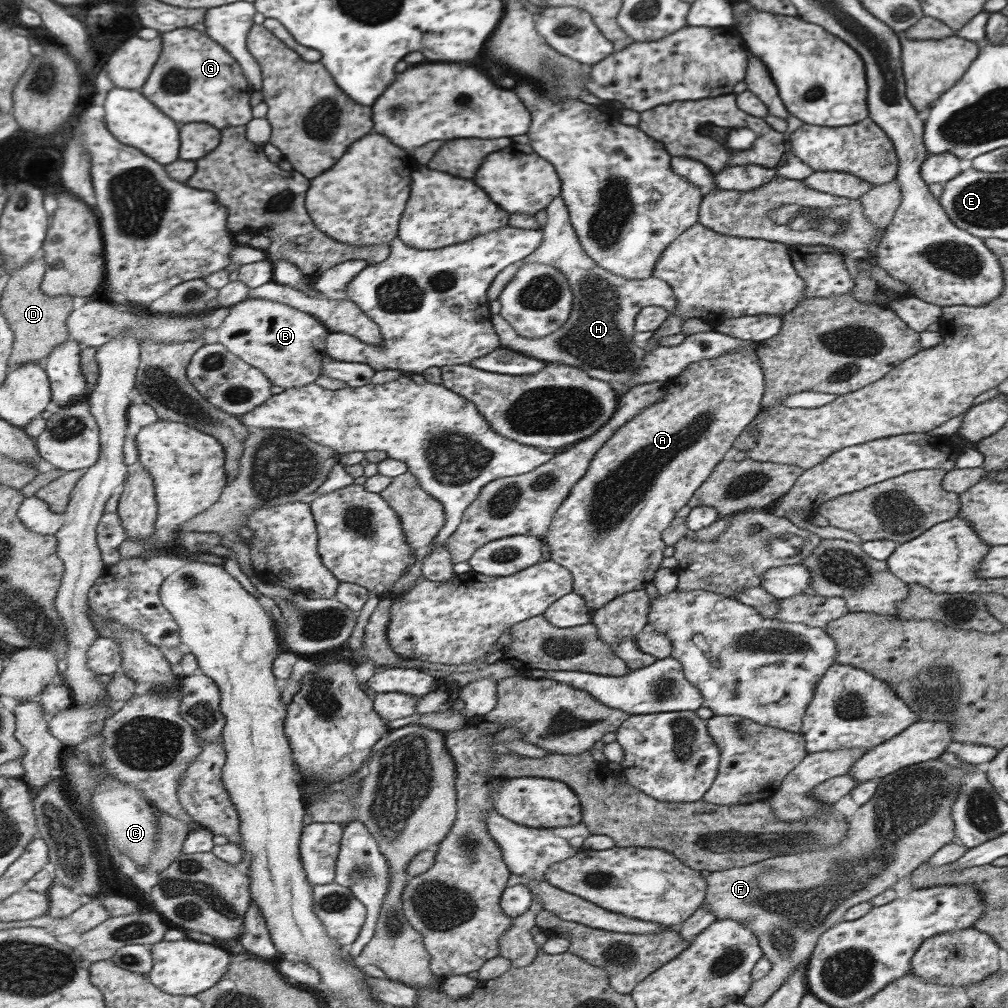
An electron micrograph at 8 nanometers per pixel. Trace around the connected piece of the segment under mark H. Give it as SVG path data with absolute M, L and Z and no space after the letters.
M560 196L549 202L545 208L546 222L540 227L544 234L537 250L526 259L506 267L493 280L488 287L488 300L495 300L504 286L513 279L519 264L537 263L557 269L572 289L572 312L561 329L537 339L518 336L509 323L498 314L490 317L495 327L496 336L500 346L537 360L573 365L583 369L590 377L608 382L612 385L628 382L636 370L642 366L645 350L642 346L633 343L635 336L635 318L641 308L648 306L661 306L672 314L676 310L676 297L672 288L664 280L653 276L643 280L629 280L627 277L611 274L596 265L591 257L584 251L575 230L570 226L567 206Z

